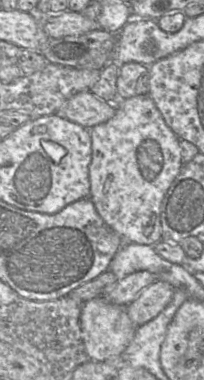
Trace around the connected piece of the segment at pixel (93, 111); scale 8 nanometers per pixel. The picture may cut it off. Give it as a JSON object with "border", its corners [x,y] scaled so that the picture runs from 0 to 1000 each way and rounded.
{"border":[[[446,239],[353,253],[299,287],[299,303],[431,342],[515,324],[569,297],[554,271],[471,255]]]}

